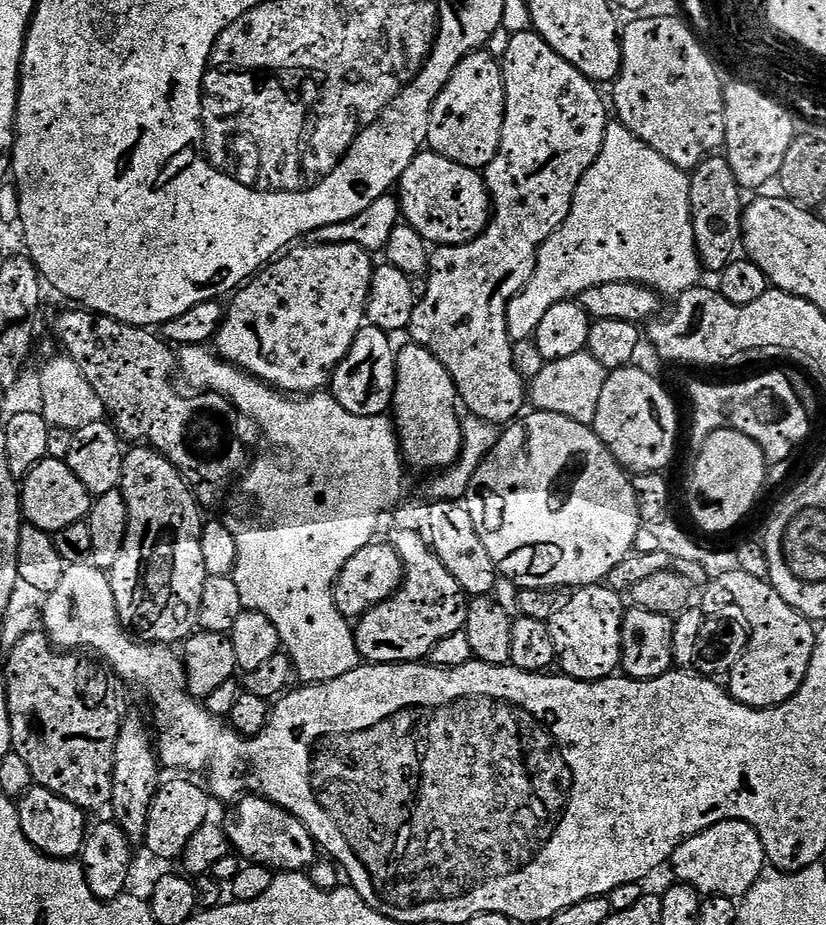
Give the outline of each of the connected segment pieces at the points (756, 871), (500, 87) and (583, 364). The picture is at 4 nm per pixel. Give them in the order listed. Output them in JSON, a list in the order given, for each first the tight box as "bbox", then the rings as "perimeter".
[{"bbox":[670,821,766,898],"perimeter":[[[745,821],[718,822],[698,834],[694,834],[689,840],[682,841],[678,850],[672,855],[670,868],[676,871],[675,879],[679,883],[695,888],[701,897],[743,898],[766,872],[762,838]]]},{"bbox":[427,50,506,170],"perimeter":[[[477,50],[460,60],[452,77],[440,91],[432,104],[432,117],[428,127],[427,147],[467,168],[483,170],[498,154],[502,142],[502,126],[506,110],[506,90],[504,89],[504,69],[501,61],[489,50]]]},{"bbox":[530,350,609,426],"perimeter":[[[585,350],[578,354],[570,354],[570,358],[549,360],[543,366],[545,368],[530,380],[531,403],[541,412],[562,414],[574,422],[591,426],[598,414],[602,386],[606,386],[609,373],[600,363],[598,356]]]}]

